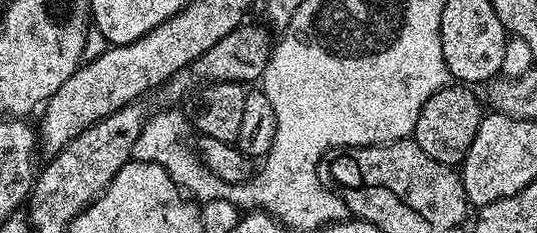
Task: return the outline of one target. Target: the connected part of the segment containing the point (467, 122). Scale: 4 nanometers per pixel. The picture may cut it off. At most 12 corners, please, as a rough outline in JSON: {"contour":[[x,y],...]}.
{"contour":[[472,88],[435,91],[411,134],[423,152],[460,166],[483,108]]}

